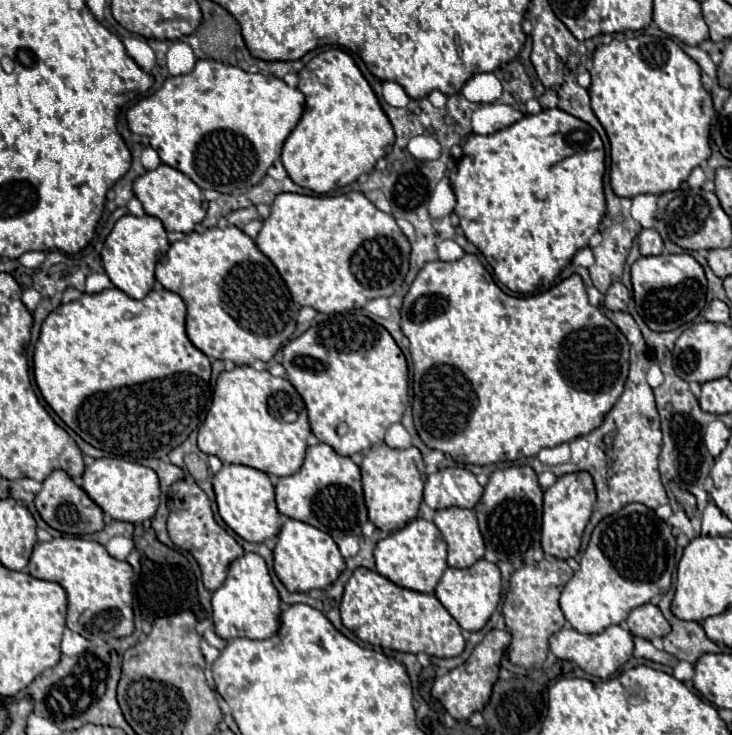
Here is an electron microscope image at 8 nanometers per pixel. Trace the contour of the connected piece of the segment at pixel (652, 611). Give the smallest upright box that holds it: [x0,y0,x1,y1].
[627,604,671,640]

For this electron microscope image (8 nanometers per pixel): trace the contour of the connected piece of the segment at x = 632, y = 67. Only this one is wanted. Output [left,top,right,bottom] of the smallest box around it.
[591,34,715,196]

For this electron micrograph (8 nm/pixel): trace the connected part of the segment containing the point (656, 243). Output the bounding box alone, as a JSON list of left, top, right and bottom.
[639,228,663,256]

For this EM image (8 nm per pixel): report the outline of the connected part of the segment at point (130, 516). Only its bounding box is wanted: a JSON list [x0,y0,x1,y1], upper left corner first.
[81,456,161,524]

